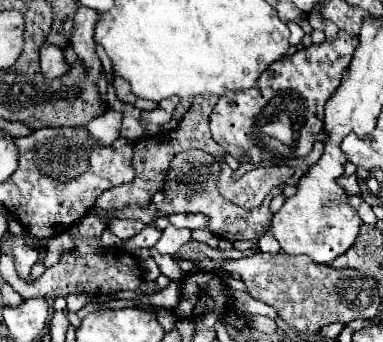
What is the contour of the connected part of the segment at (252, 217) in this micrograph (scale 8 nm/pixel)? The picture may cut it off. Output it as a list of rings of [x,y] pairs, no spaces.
[[[189,149],[189,151],[181,151],[179,155],[173,157],[169,171],[167,171],[167,179],[165,179],[165,187],[163,187],[163,195],[165,201],[163,203],[151,203],[147,207],[125,207],[115,211],[115,217],[121,219],[141,219],[145,225],[151,223],[157,217],[167,217],[169,213],[203,213],[207,215],[207,229],[217,235],[219,239],[227,239],[227,241],[253,241],[257,249],[259,237],[267,231],[273,213],[259,213],[259,209],[255,211],[247,211],[239,205],[227,203],[227,199],[223,199],[219,195],[217,189],[217,179],[221,173],[221,165],[219,161],[199,149]]]

